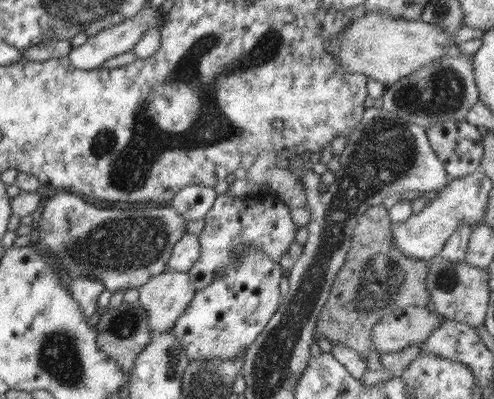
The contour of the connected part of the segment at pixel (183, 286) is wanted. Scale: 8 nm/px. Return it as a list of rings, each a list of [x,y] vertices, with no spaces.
[[[171,269],[151,276],[138,291],[138,303],[147,312],[148,326],[154,334],[171,330],[195,293],[188,272]]]

